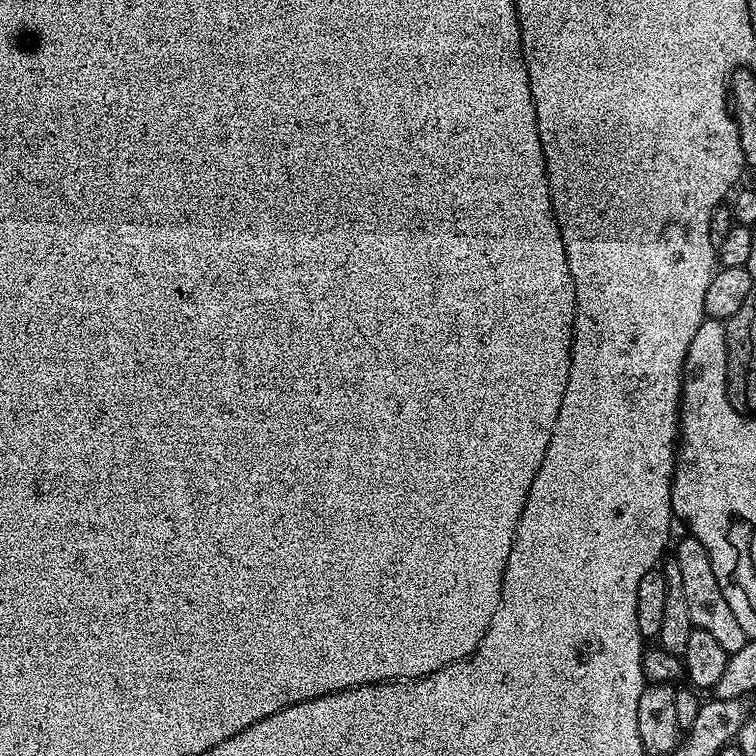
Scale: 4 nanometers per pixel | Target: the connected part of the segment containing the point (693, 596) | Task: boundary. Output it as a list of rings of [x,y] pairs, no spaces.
[[[684,534],[676,544],[674,559],[682,573],[682,590],[686,593],[686,606],[690,609],[693,628],[706,630],[706,634],[711,634],[722,645],[722,650],[730,654],[742,650],[742,646],[749,642],[748,635],[742,630],[738,618],[734,618],[734,610],[730,610],[726,598],[722,598],[722,590],[718,590],[718,578],[714,578],[714,566],[710,566],[706,546],[702,546],[696,536]]]

